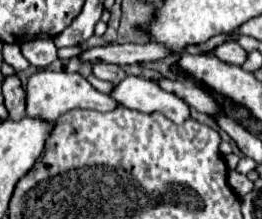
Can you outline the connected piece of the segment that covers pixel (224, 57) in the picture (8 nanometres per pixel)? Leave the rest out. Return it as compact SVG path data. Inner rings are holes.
M224 42L224 44L216 46L212 52L214 52L216 58L220 58L220 60L226 62L226 64L242 66L244 60L246 60L246 52L240 48L238 42Z

